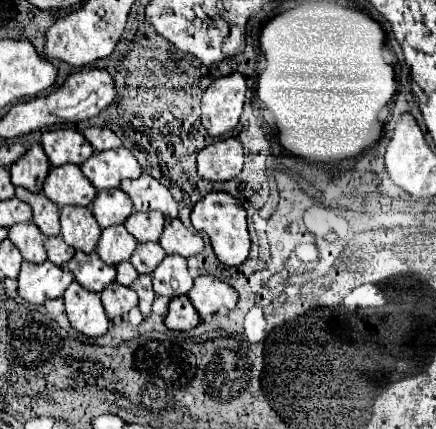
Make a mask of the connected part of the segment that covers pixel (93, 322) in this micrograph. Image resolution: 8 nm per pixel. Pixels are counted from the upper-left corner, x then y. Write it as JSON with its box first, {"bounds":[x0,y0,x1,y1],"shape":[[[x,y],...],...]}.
{"bounds":[64,282,108,336],"shape":[[[72,282],[64,292],[66,314],[72,326],[86,336],[104,336],[108,328],[108,316],[100,302],[98,292],[90,292],[78,282]]]}

